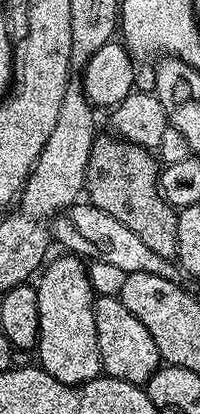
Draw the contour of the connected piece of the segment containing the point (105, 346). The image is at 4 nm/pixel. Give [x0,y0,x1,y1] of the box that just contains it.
[95,297,161,386]

